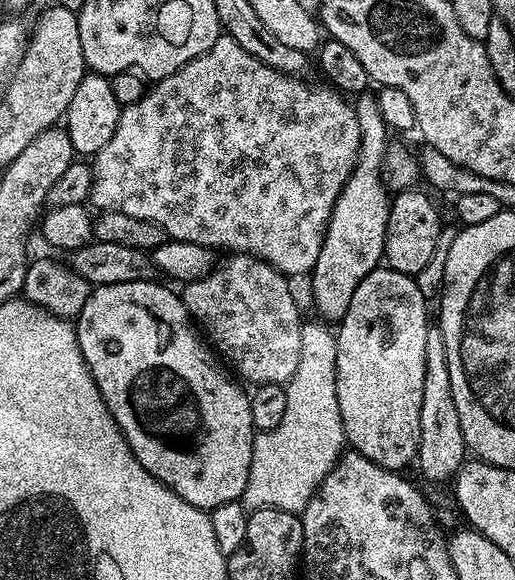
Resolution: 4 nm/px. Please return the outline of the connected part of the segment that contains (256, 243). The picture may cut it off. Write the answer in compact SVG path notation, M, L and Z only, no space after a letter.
M224 35L203 55L191 59L175 75L167 75L156 82L138 101L126 104L121 111L119 127L115 127L115 135L92 158L93 186L89 192L92 208L107 213L135 215L135 219L147 219L159 227L163 227L166 238L174 241L186 241L196 245L205 245L214 251L233 249L234 254L260 257L278 269L280 273L312 274L315 259L319 259L319 251L325 238L325 224L331 219L331 211L339 191L347 183L353 166L357 163L357 155L361 151L361 128L357 122L357 111L349 105L344 96L328 84L308 85L305 79L297 75L280 73L277 69L267 67L255 55L247 55L235 39Z

